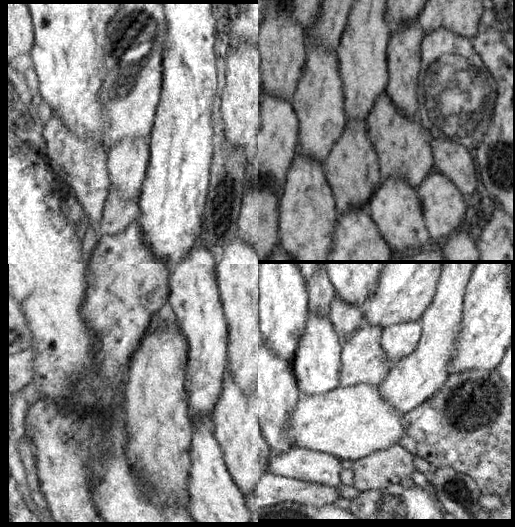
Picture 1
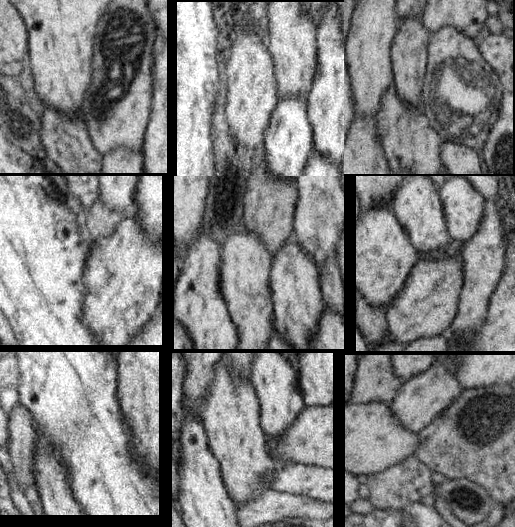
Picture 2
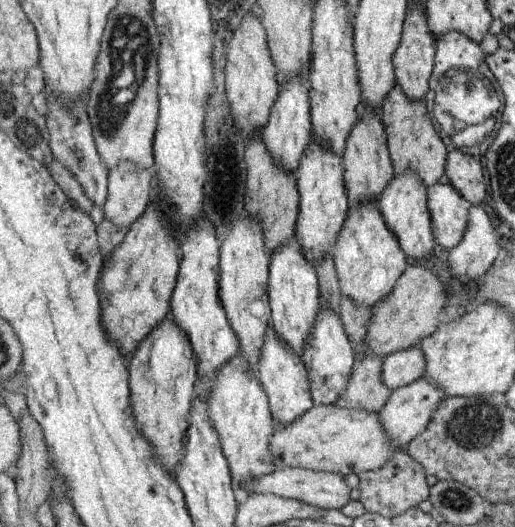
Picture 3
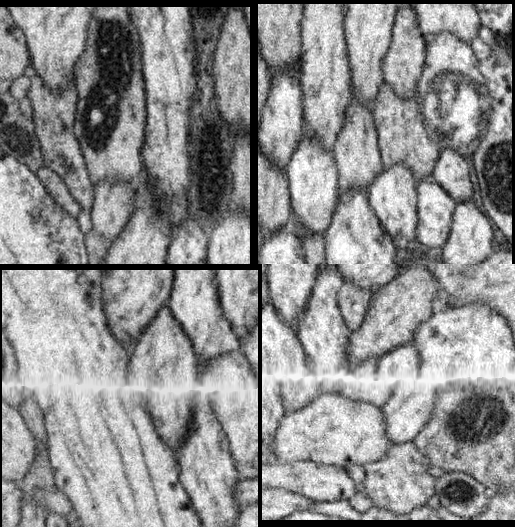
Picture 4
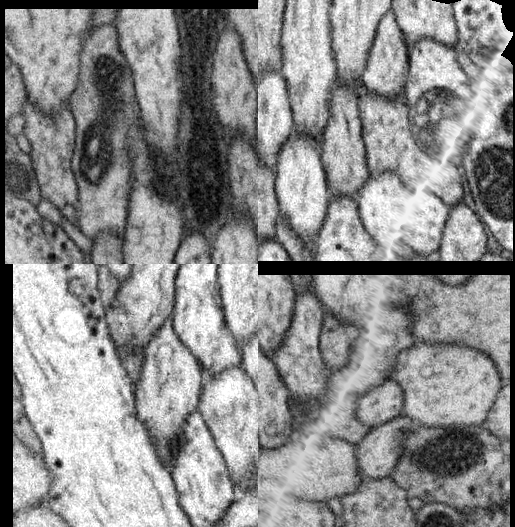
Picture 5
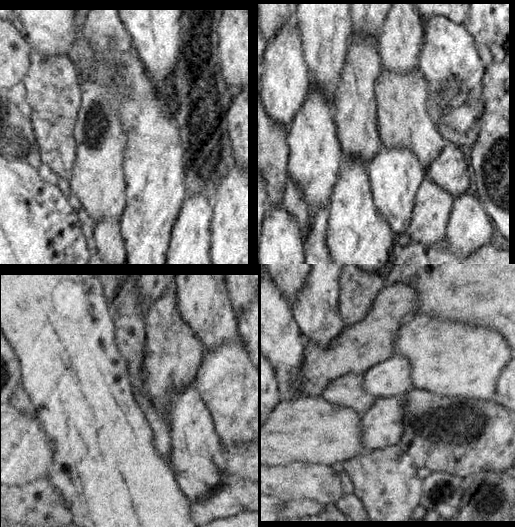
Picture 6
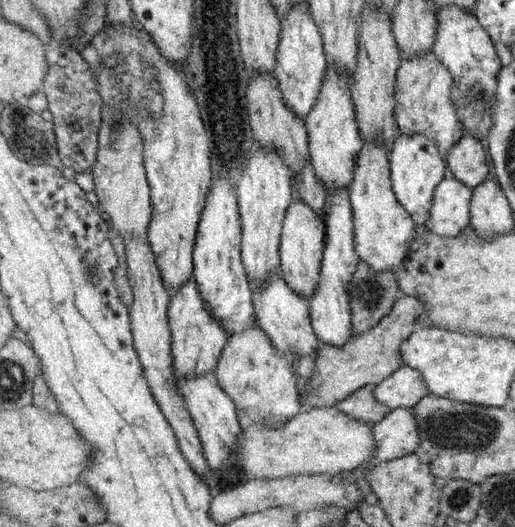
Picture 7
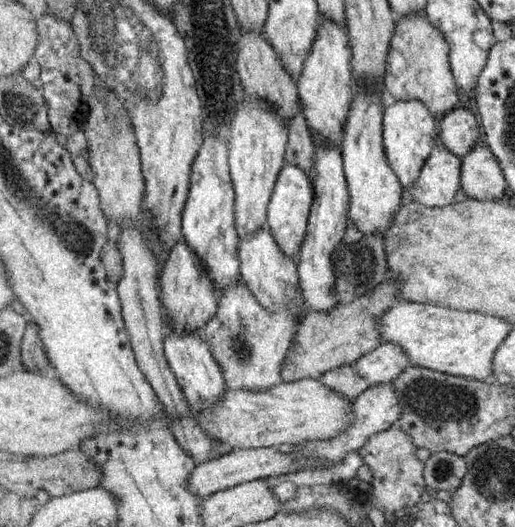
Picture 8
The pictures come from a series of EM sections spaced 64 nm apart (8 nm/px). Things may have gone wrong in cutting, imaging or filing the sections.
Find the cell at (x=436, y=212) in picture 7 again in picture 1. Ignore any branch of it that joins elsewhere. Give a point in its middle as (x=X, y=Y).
(x=445, y=206)

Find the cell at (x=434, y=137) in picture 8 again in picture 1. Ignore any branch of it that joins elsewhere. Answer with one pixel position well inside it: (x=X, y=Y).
(x=397, y=208)

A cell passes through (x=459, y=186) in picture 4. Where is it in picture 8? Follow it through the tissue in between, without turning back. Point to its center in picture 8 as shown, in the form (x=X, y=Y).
(x=460, y=132)

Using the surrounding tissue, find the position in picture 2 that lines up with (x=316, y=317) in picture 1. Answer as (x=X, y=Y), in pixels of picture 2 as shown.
(x=333, y=327)

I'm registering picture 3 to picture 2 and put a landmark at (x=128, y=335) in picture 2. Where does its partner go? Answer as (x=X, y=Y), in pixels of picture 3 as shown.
(x=138, y=344)

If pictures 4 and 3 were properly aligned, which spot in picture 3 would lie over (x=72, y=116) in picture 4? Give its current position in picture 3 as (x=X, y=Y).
(x=85, y=110)

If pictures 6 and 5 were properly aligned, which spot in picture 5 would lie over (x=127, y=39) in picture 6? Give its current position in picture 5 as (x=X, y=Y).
(x=121, y=69)

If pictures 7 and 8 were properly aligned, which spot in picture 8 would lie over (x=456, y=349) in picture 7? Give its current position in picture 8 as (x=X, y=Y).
(x=446, y=320)

